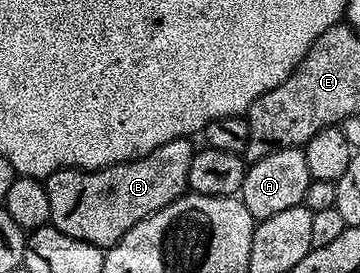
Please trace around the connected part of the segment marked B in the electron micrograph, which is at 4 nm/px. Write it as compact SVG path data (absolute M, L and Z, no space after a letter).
M186 138L170 140L145 158L108 166L104 170L59 170L43 179L50 196L50 223L74 240L111 248L144 218L184 197L188 190L193 143Z

